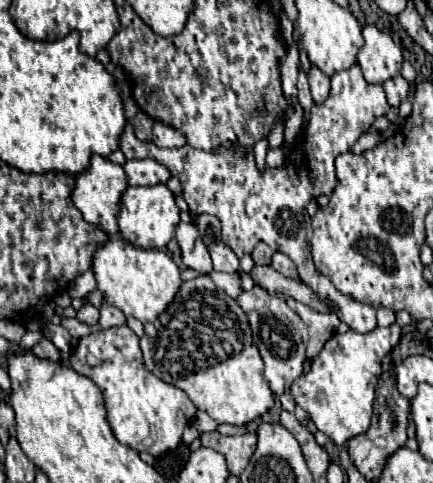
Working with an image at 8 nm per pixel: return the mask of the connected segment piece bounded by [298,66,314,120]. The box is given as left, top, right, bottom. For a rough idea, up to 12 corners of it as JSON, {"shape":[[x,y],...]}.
{"shape":[[298,66],[298,100],[304,108],[304,120],[308,108],[314,104],[306,80],[306,72]]}

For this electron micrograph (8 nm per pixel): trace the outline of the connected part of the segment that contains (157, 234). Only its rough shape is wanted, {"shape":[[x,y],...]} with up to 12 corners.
{"shape":[[166,184],[128,186],[118,226],[140,248],[166,248],[180,208]]}

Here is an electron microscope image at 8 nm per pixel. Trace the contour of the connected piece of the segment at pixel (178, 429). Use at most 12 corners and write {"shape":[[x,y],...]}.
{"shape":[[126,324],[80,338],[114,436],[160,456],[196,406],[144,368]]}

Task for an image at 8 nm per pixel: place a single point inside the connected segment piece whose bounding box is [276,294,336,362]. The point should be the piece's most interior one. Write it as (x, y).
(320, 326)

